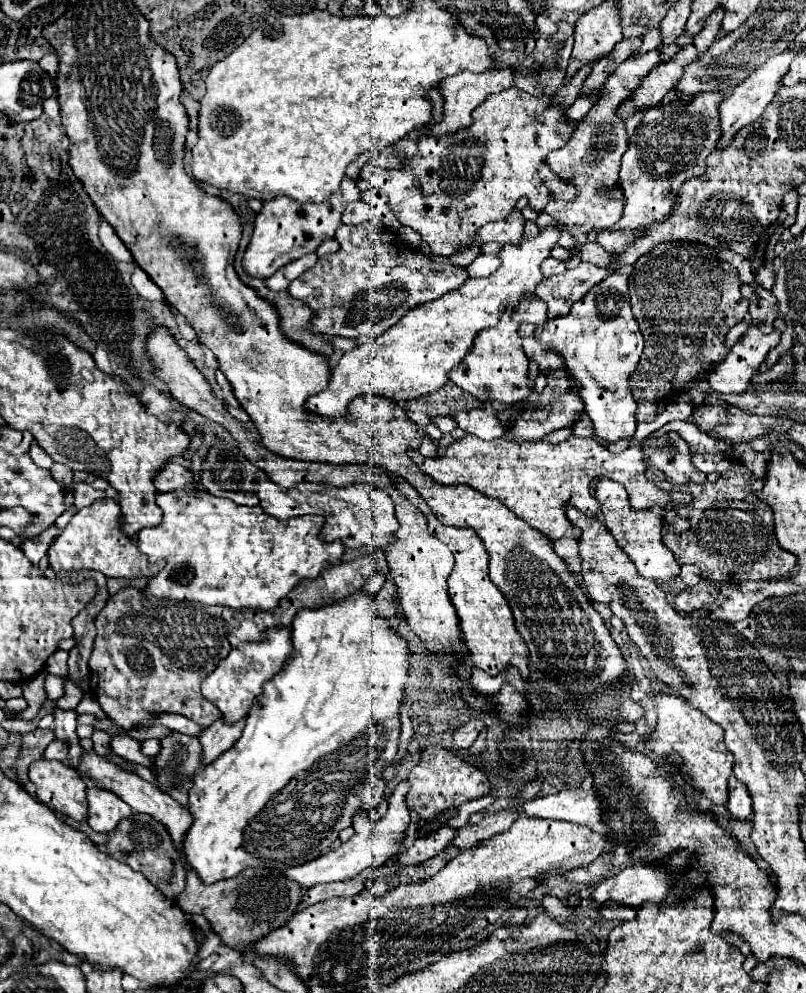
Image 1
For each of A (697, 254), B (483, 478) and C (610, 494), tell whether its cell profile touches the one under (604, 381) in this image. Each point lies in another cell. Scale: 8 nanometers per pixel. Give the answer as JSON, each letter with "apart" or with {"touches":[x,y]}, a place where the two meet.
{"A":{"touches":[642,350]},"B":{"touches":[601,439]},"C":"apart"}

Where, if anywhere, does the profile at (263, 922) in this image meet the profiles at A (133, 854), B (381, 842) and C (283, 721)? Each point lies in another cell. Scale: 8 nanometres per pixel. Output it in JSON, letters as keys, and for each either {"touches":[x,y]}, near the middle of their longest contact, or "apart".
{"A":{"touches":[185,883]},"B":{"touches":[291,880]},"C":{"touches":[231,877]}}

